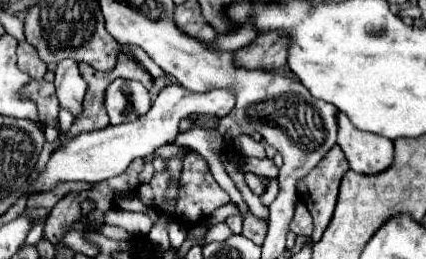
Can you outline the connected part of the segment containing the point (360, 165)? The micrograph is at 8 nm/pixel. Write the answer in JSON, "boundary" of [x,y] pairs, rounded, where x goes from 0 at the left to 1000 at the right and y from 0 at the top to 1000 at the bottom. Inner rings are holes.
{"boundary":[[[791,436],[796,514],[791,560],[805,575],[819,645],[838,668],[890,668],[923,622],[923,544],[885,514],[843,506],[824,483],[810,436]]]}

